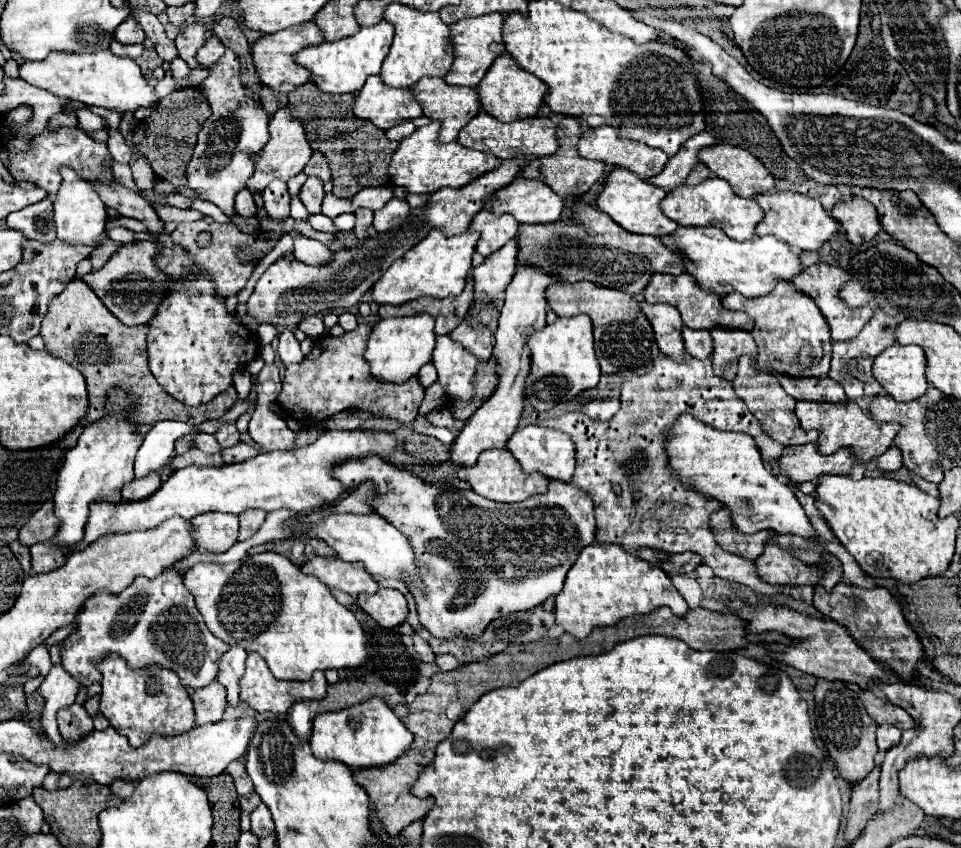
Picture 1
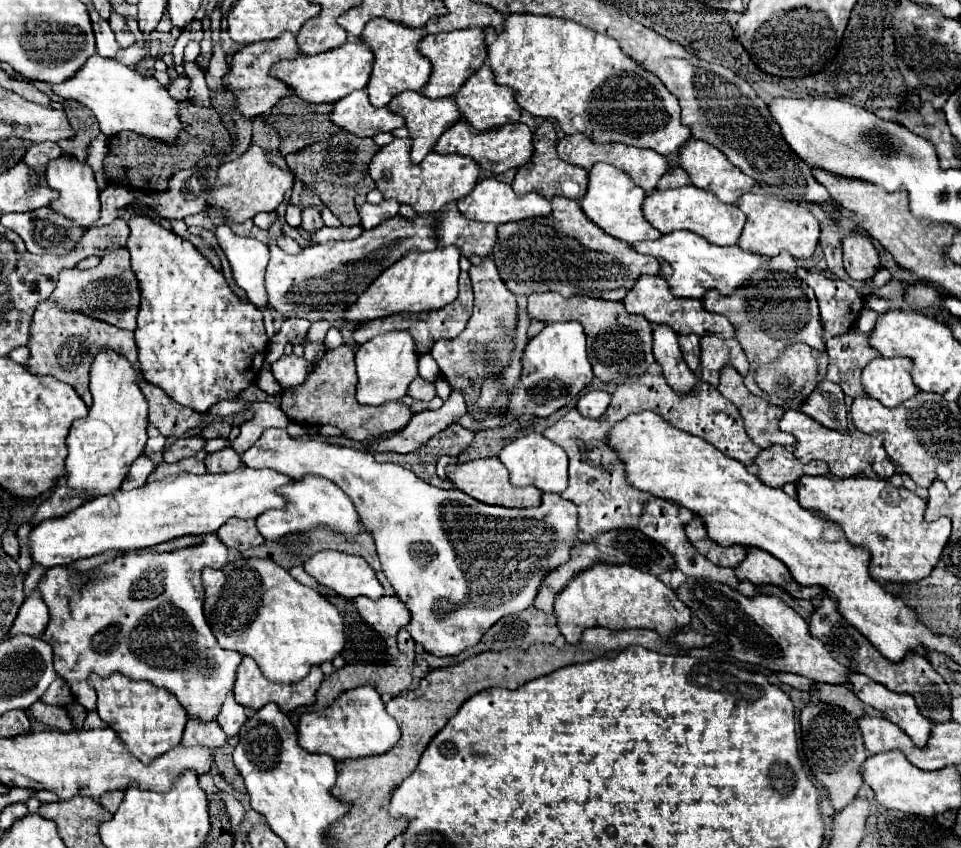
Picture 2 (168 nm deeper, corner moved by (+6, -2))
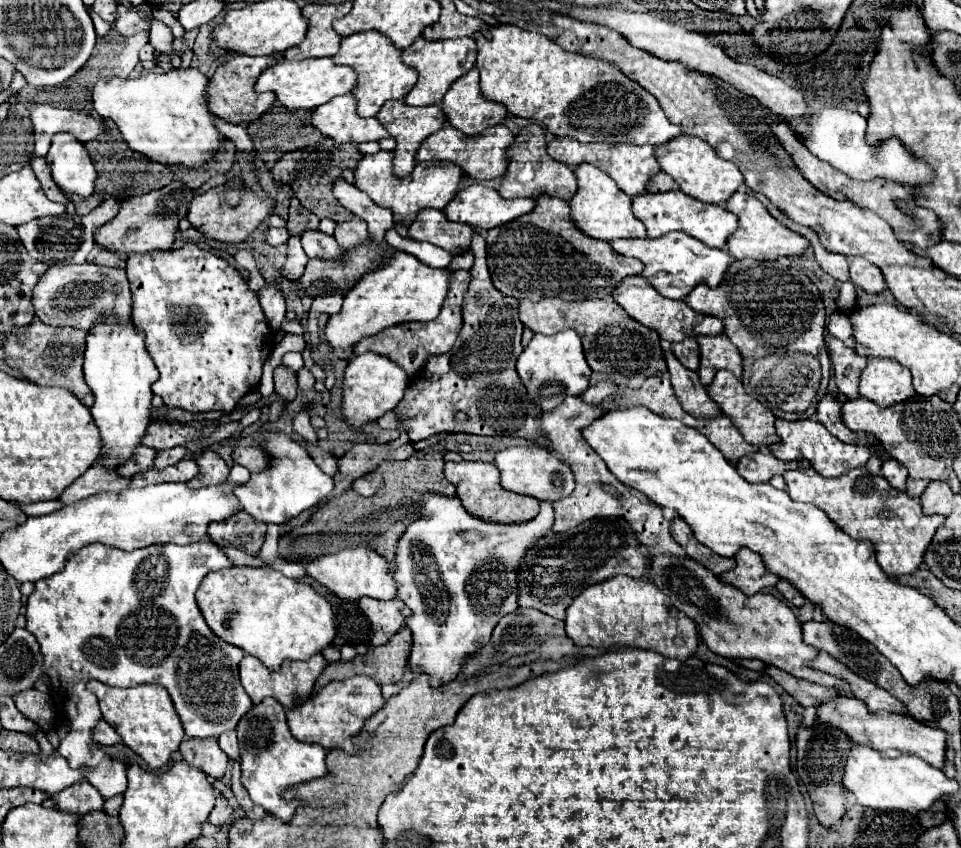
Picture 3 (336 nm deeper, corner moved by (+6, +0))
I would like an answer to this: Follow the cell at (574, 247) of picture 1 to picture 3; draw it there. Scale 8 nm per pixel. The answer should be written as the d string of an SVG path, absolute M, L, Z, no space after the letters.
M542 194L536 198L536 208L516 220L510 220L508 224L496 226L486 232L486 252L488 252L488 270L492 276L492 284L496 290L500 290L506 296L518 298L518 300L544 300L544 298L562 298L562 300L584 300L584 298L608 298L612 294L612 288L624 280L626 276L638 276L644 266L636 258L620 256L612 250L608 242L594 240L590 236L584 236L568 218L570 208L568 202Z

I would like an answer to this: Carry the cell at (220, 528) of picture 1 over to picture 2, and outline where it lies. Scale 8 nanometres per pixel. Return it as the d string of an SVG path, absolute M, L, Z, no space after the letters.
M204 534L202 542L196 546L172 550L168 554L158 552L128 552L126 556L118 556L108 566L108 578L104 582L96 582L96 586L86 586L84 590L72 590L68 586L68 578L76 574L64 566L48 568L40 580L40 594L44 594L44 602L52 614L44 640L54 648L54 668L56 672L70 684L76 700L86 706L87 711L96 710L96 691L88 686L88 674L96 672L100 676L108 676L112 672L124 672L132 680L148 680L160 688L166 688L174 694L180 704L186 708L188 716L200 720L214 720L224 694L234 686L236 670L242 662L242 656L232 650L224 650L218 646L212 636L210 626L202 614L204 588L200 582L200 570L204 566L222 568L228 562L228 548L216 534Z

